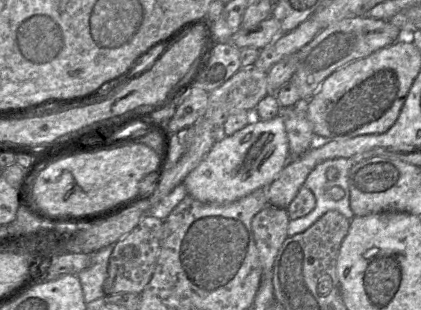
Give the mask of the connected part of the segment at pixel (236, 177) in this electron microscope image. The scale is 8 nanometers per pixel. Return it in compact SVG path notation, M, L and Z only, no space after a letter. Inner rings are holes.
M281 115L268 120L249 123L230 136L218 137L218 141L203 161L184 179L187 194L203 203L227 204L237 201L257 189L267 188L289 161L289 144Z

